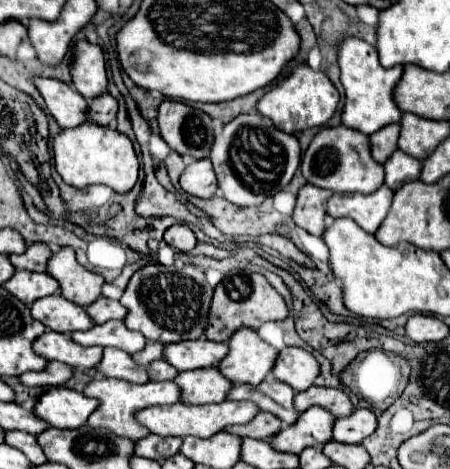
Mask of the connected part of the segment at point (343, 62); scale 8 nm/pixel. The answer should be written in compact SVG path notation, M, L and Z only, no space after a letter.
M346 38L340 44L338 50L338 64L340 64L340 82L345 90L344 112L342 112L342 124L354 130L360 130L364 134L374 134L374 130L380 130L382 126L388 126L390 122L402 120L402 110L394 102L394 86L400 82L404 68L384 68L378 62L378 52L374 46L360 38Z

